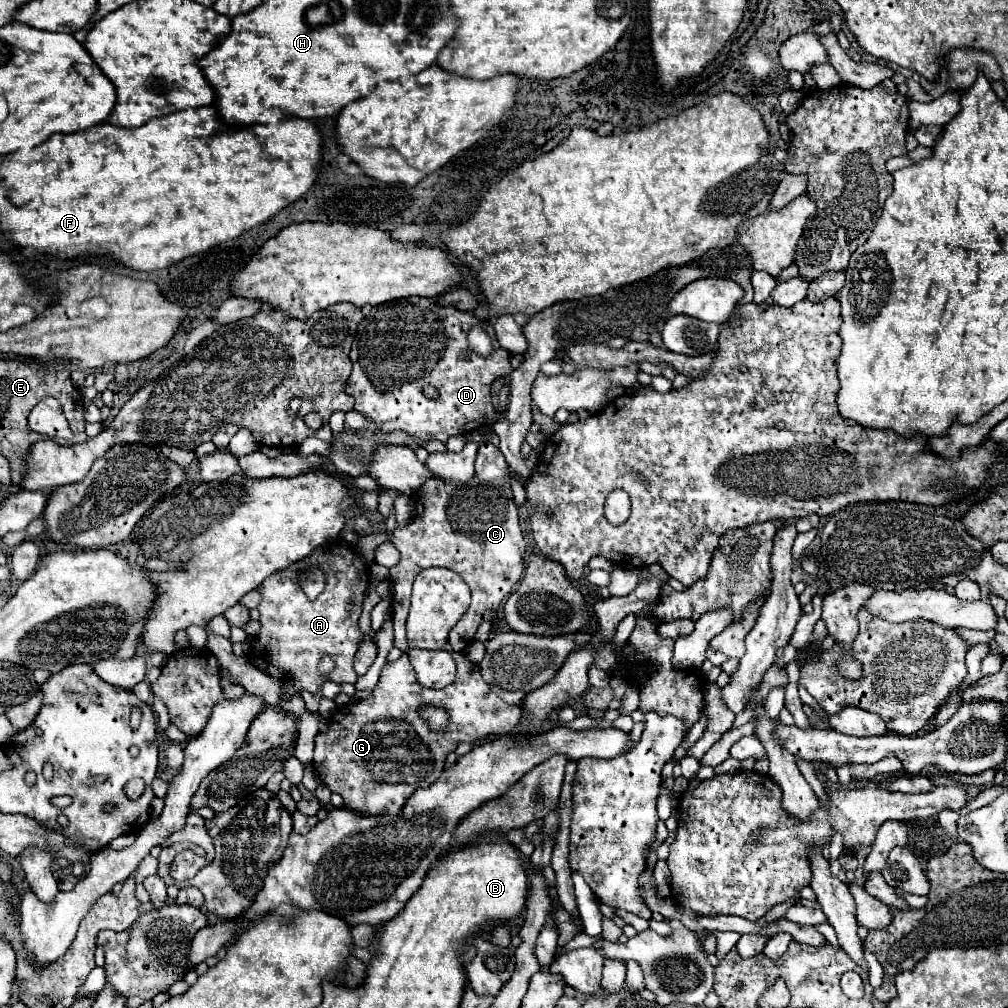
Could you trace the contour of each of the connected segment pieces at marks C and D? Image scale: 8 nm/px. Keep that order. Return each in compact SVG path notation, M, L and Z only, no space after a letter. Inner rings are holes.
M481 443L475 461L473 483L445 483L441 479L427 481L417 491L417 515L409 525L397 527L391 543L401 553L395 567L389 569L389 583L393 587L391 607L395 625L395 645L407 651L405 619L409 613L409 599L413 579L427 567L447 567L461 573L461 579L469 585L473 601L467 613L449 633L449 645L453 651L463 651L483 621L493 621L503 599L509 597L515 583L523 573L525 541L519 529L517 505L511 491L509 465L493 443Z
M409 297L389 301L377 307L363 317L357 327L357 337L351 347L353 371L347 379L345 391L355 399L355 411L373 419L383 433L405 431L409 435L419 435L423 439L437 439L447 443L449 437L477 431L481 425L495 423L495 407L491 401L491 383L497 377L505 377L513 371L511 353L499 345L493 333L493 325L489 321L477 319L473 313L461 311L453 305L439 305L435 299L425 297ZM473 325L481 325L493 339L493 353L485 359L473 355L467 349L467 331ZM433 385L439 389L437 403L431 403L423 395L423 387Z

